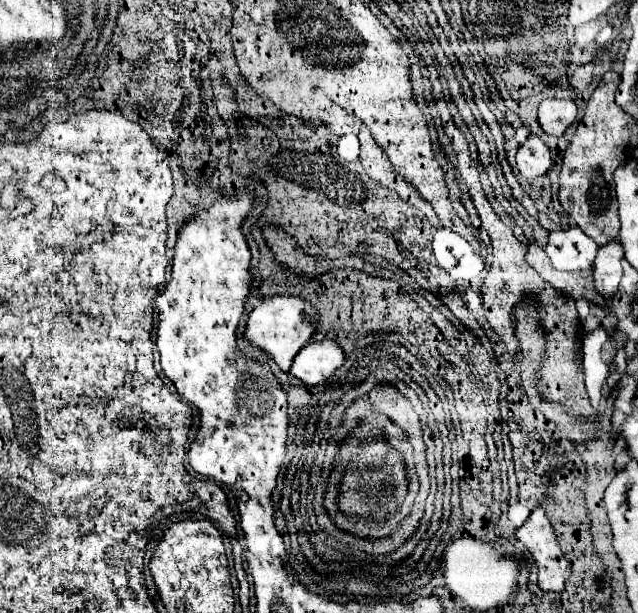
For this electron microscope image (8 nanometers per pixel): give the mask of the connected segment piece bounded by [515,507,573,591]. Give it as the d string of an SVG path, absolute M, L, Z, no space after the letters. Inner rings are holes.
M533 509L525 525L519 527L515 535L535 559L539 569L539 587L543 591L563 591L573 571L563 555L557 533L545 515L545 509Z

